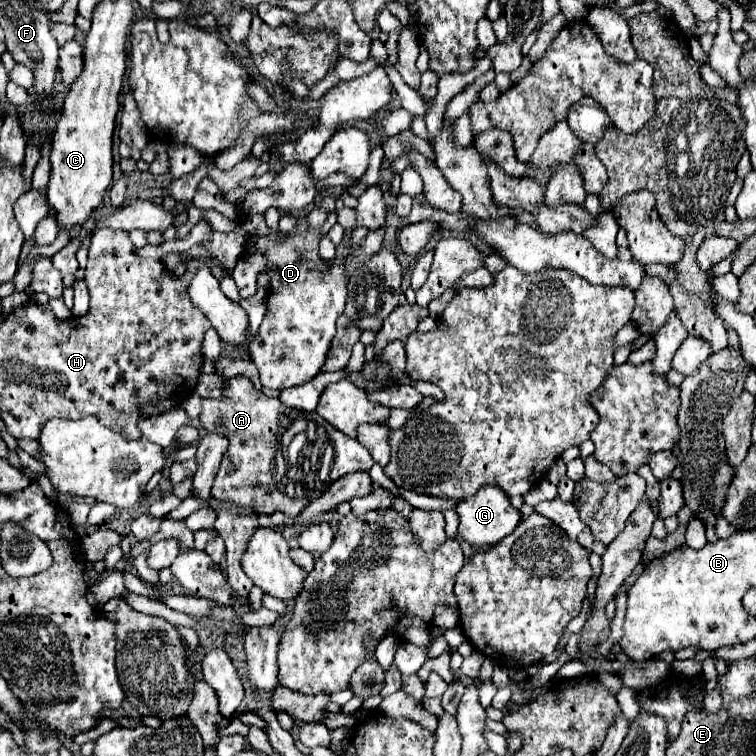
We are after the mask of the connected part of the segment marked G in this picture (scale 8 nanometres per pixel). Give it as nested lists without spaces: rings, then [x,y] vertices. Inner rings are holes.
[[[480,488],[480,492],[476,492],[474,496],[464,498],[458,506],[456,506],[456,514],[460,520],[458,526],[458,534],[476,548],[484,548],[484,546],[494,546],[498,544],[504,536],[512,534],[512,530],[518,526],[520,522],[520,514],[516,508],[512,508],[510,498],[504,496],[504,492],[500,492],[500,488]]]

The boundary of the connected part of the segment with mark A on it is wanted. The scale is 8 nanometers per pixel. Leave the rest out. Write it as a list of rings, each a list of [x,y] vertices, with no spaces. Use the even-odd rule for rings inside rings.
[[[236,376],[228,382],[228,390],[220,400],[202,400],[202,414],[200,420],[208,432],[222,434],[228,438],[228,448],[222,456],[220,470],[214,478],[212,498],[228,500],[236,504],[244,504],[252,508],[256,514],[272,514],[282,512],[284,516],[296,518],[328,484],[336,482],[338,478],[370,470],[374,460],[370,452],[358,444],[356,438],[348,438],[340,434],[332,424],[320,418],[316,412],[310,414],[306,420],[306,430],[302,434],[306,440],[292,440],[300,446],[280,446],[282,426],[288,425],[300,414],[296,409],[282,406],[278,398],[268,398],[254,384],[244,378]]]

